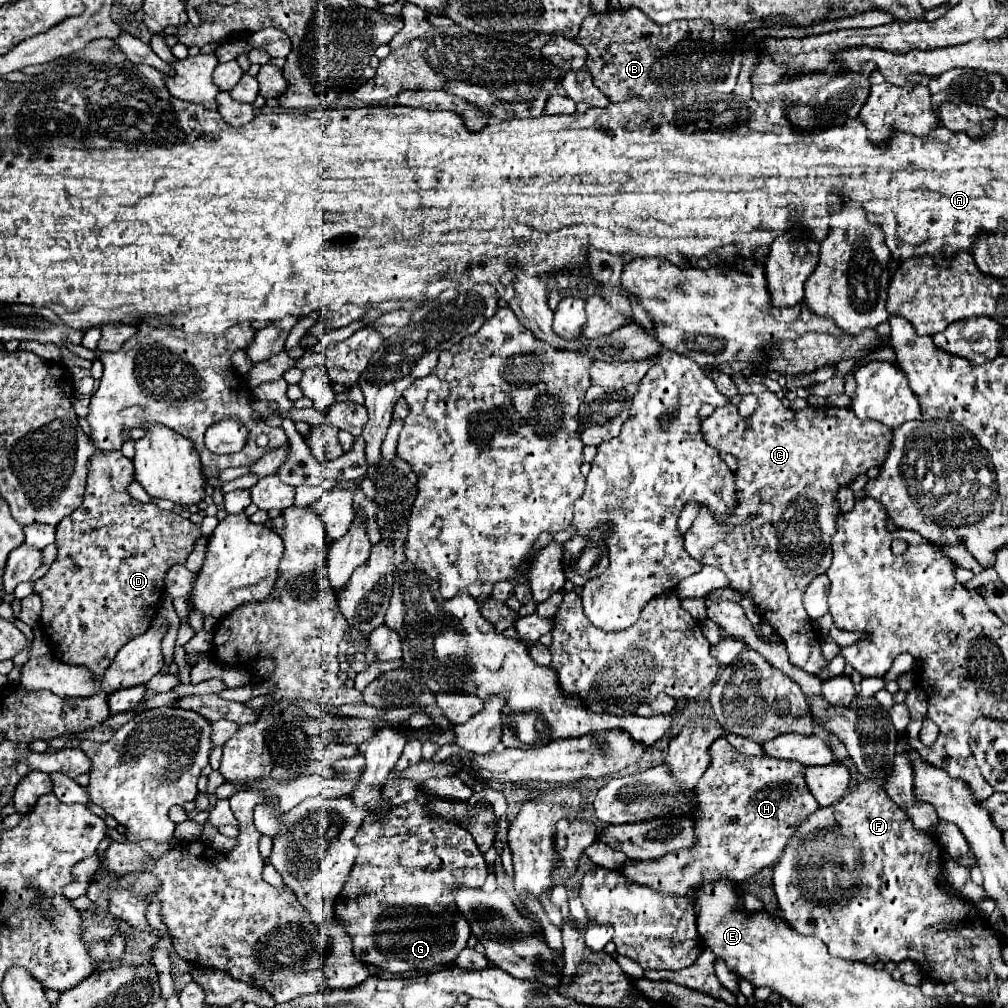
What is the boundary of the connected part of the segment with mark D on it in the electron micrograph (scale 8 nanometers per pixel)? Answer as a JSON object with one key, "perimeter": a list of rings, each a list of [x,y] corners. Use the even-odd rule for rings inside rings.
{"perimeter":[[[101,452],[101,454],[95,454],[95,458],[91,458],[91,464],[89,464],[89,480],[87,480],[87,488],[85,488],[85,500],[83,504],[69,516],[69,518],[63,518],[59,522],[59,526],[55,528],[55,544],[59,548],[59,554],[57,554],[57,560],[51,564],[49,572],[35,580],[33,582],[33,592],[41,598],[43,602],[43,610],[41,610],[41,626],[43,626],[43,632],[45,636],[51,640],[51,650],[55,652],[55,656],[65,662],[65,664],[79,664],[79,666],[87,666],[95,676],[101,676],[109,664],[113,662],[113,658],[117,656],[117,652],[135,636],[139,634],[145,634],[151,626],[151,620],[155,618],[157,614],[157,606],[161,602],[161,596],[163,596],[163,578],[165,578],[165,572],[173,566],[173,564],[185,564],[187,556],[193,552],[193,546],[197,542],[197,538],[201,536],[201,530],[199,530],[199,524],[191,524],[191,520],[185,520],[181,518],[179,514],[173,514],[173,512],[167,512],[167,510],[159,510],[155,504],[143,504],[143,502],[137,502],[133,500],[129,494],[127,494],[127,486],[133,482],[133,462],[129,458],[125,458],[121,452]]]}

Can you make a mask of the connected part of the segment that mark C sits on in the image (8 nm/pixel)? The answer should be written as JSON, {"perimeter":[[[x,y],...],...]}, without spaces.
{"perimeter":[[[755,382],[755,394],[759,398],[759,406],[751,418],[739,418],[737,406],[727,404],[723,408],[715,408],[705,420],[701,420],[703,440],[717,452],[729,452],[739,460],[739,468],[735,472],[739,504],[723,522],[715,520],[711,510],[701,508],[693,526],[685,532],[685,550],[697,562],[719,568],[727,576],[731,590],[753,600],[763,622],[769,624],[787,644],[791,664],[817,676],[827,668],[829,660],[821,654],[821,638],[803,608],[803,592],[813,578],[825,574],[829,568],[831,534],[835,532],[835,518],[839,514],[839,488],[865,474],[869,468],[885,462],[891,444],[891,428],[879,422],[859,422],[859,418],[851,414],[851,408],[785,408],[781,400],[759,382]]]}

